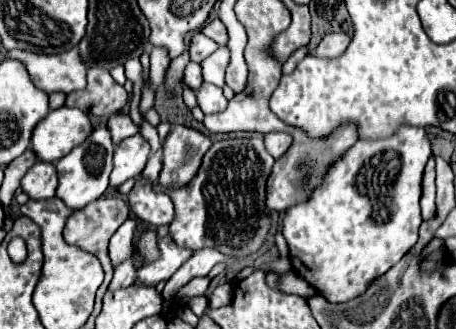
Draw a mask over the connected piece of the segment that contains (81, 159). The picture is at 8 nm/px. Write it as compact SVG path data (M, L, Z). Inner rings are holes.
M97 127L81 145L77 145L77 149L73 149L69 155L55 163L59 175L57 197L63 199L67 207L83 209L87 203L99 199L105 193L105 189L109 187L109 173L113 167L113 149L115 145L111 141L111 133L107 131L107 127Z

